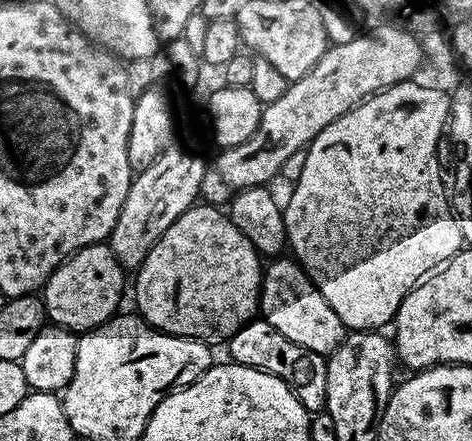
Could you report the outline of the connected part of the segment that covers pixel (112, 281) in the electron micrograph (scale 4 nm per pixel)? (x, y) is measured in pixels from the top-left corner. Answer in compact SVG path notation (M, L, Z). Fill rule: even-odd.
M108 243L88 244L63 260L49 276L43 289L46 317L54 325L70 330L98 328L112 318L125 292L126 269L115 258Z

